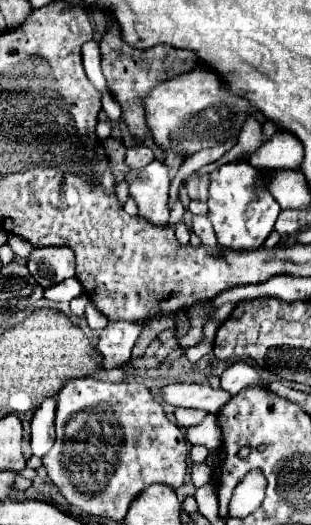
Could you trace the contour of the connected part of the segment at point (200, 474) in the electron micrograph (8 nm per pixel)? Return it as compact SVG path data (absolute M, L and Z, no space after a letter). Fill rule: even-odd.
M205 462L193 464L193 466L191 466L191 480L193 480L193 486L195 486L195 488L209 484L209 482L211 482L211 468L209 468Z

